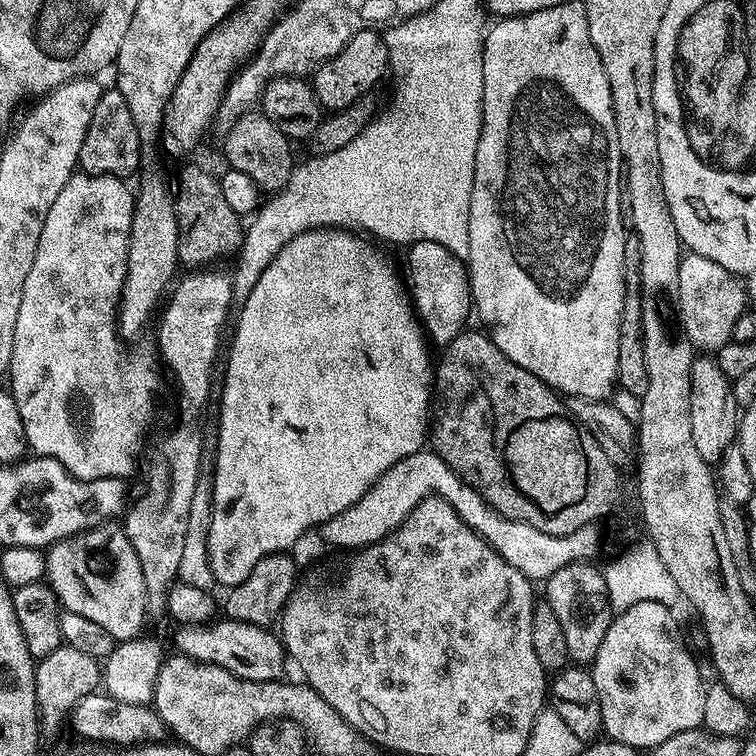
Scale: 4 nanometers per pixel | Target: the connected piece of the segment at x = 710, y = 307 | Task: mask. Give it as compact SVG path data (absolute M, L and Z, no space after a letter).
M688 252L681 255L678 270L678 324L683 335L700 350L718 350L732 340L734 322L746 310L744 288L739 279L727 272L718 262L702 258L702 254Z

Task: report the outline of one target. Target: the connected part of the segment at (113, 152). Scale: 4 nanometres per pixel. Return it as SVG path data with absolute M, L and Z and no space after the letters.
M114 86L109 87L109 92L108 89L101 91L98 106L94 106L94 114L90 114L90 126L86 126L86 138L82 138L79 171L88 176L128 178L132 171L135 173L141 167L140 147L142 141L138 126L134 126L134 118L130 115L130 106L126 106L126 98L122 98L122 94Z

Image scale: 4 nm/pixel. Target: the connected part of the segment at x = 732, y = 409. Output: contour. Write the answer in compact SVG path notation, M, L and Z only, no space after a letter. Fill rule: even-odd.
M700 354L693 359L690 370L690 434L694 434L694 447L709 466L719 465L722 454L738 438L738 405L732 393L732 381L722 374L722 366L715 355Z

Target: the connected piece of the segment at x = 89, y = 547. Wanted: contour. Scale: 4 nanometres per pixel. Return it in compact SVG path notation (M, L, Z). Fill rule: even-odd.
M103 522L96 527L85 529L84 532L77 532L74 536L67 536L64 540L57 541L46 552L46 580L52 591L55 592L57 601L67 611L82 614L82 618L90 618L90 622L98 622L98 626L102 626L102 630L106 630L106 634L110 634L113 641L134 640L143 633L140 631L143 630L144 623L148 620L148 603L150 603L148 587L146 586L146 578L142 578L142 566L138 562L138 554L134 554L134 546L130 546L130 538L126 538L124 529L119 523Z

